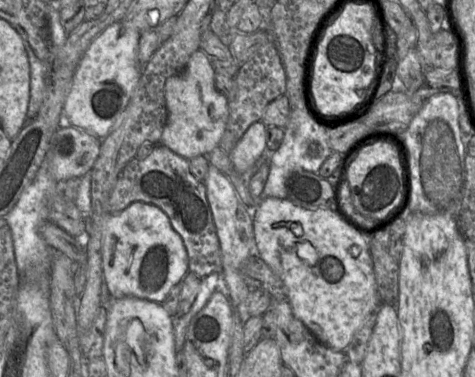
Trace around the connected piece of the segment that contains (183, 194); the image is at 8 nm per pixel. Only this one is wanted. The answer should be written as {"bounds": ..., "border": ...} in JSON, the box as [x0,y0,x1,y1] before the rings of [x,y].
{"bounds":[108,144,222,278],"border":[[[157,144],[144,159],[135,157],[120,171],[108,200],[108,212],[118,213],[135,201],[156,205],[168,216],[188,255],[188,272],[200,278],[222,270],[221,249],[204,183],[191,173],[189,160]]]}

